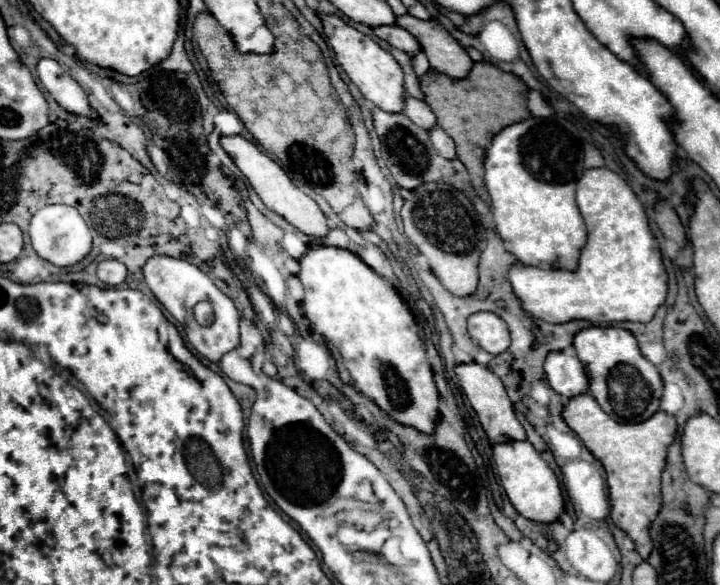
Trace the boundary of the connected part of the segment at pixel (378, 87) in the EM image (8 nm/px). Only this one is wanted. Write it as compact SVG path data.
M321 16L321 20L323 20L325 36L329 38L329 44L335 50L337 62L347 72L351 82L361 90L361 94L385 112L391 112L391 114L403 112L407 90L405 90L403 70L401 70L399 62L387 50L383 50L371 36L361 34L359 30L349 26L345 20L341 20L337 16Z

